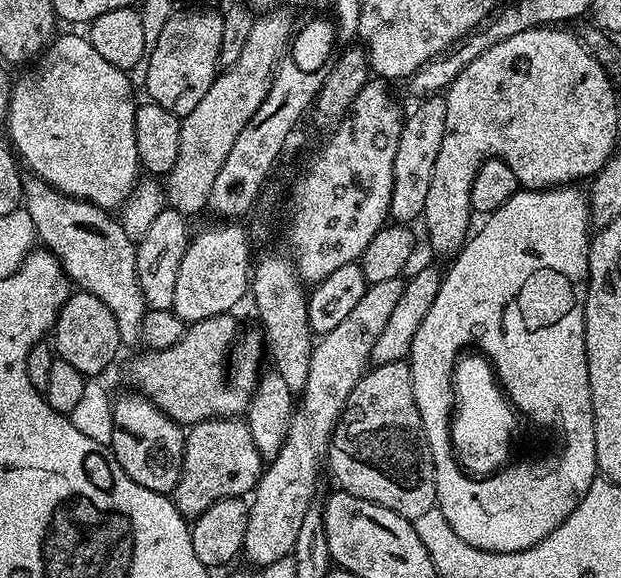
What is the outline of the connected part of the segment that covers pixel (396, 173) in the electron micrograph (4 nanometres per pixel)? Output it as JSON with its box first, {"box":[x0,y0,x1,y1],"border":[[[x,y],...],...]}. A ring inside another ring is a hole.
{"box":[389,94,448,225],"border":[[[445,94],[428,95],[417,100],[418,107],[414,107],[402,120],[400,145],[396,145],[396,165],[392,165],[392,199],[390,201],[389,218],[395,223],[403,225],[417,224],[422,217],[424,201],[428,201],[428,189],[432,185],[432,173],[436,169],[436,157],[440,157],[440,145],[446,136],[446,122],[448,109]]]}

